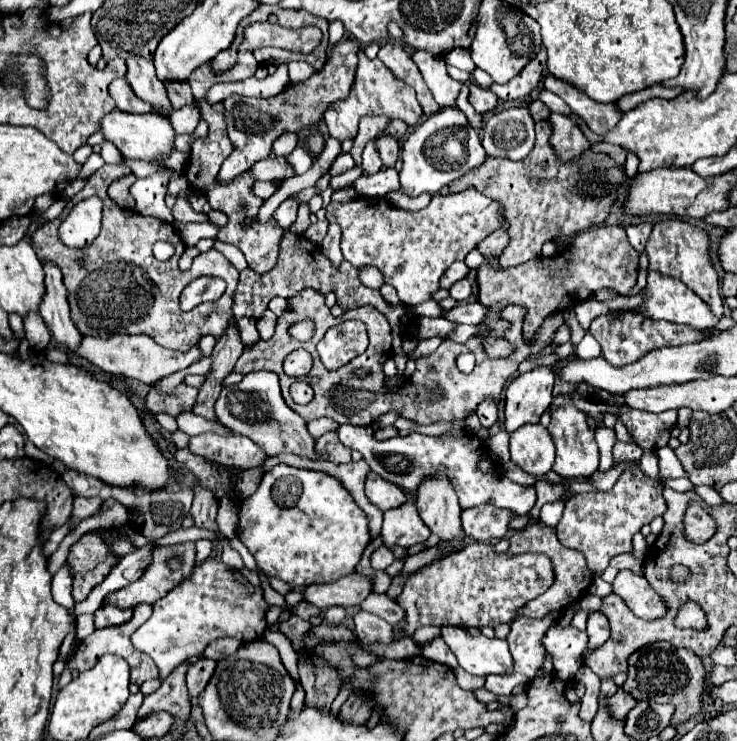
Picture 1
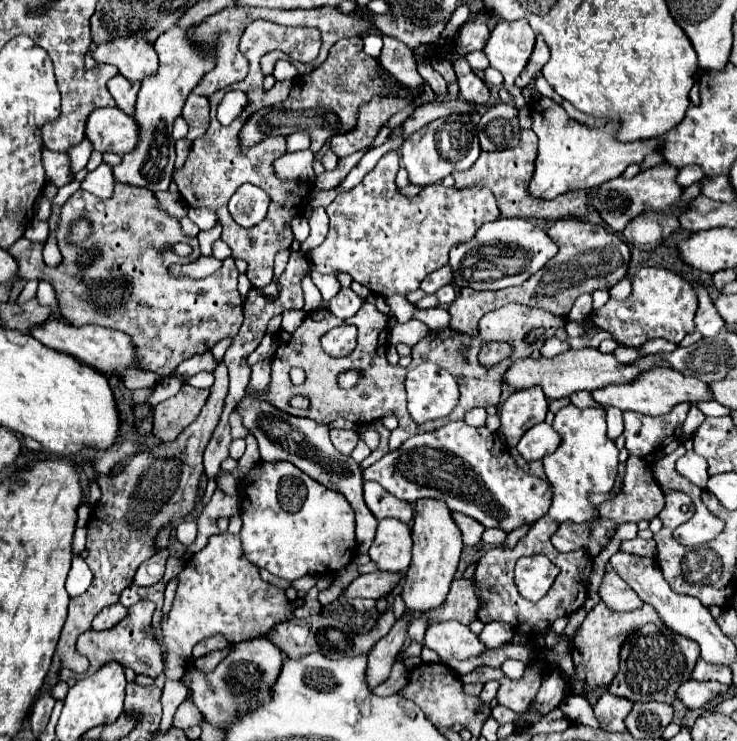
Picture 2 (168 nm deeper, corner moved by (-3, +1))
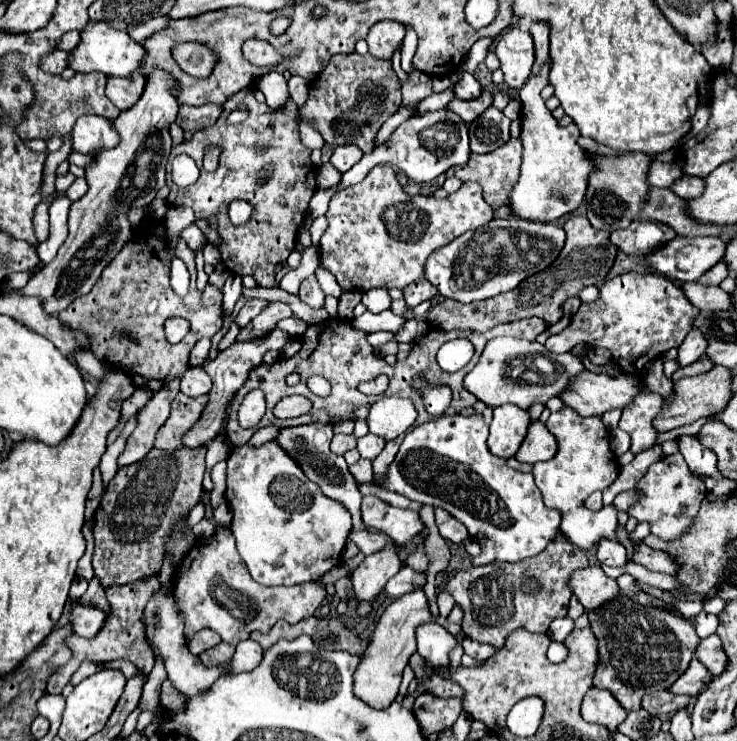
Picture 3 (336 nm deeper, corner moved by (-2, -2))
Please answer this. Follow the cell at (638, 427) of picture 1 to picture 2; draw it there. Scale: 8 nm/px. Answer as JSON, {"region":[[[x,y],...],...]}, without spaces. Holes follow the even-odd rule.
{"region":[[[679,403],[667,415],[661,417],[625,411],[623,435],[627,439],[625,445],[627,451],[635,457],[643,457],[661,451],[671,441],[681,439],[681,427],[687,417],[687,411],[689,411],[689,403]]]}

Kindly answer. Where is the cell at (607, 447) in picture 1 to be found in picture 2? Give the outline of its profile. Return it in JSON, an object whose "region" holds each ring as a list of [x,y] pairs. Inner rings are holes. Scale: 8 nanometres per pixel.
{"region":[[[607,407],[607,433],[611,439],[617,439],[623,433],[623,421],[621,421],[621,410],[616,407]]]}

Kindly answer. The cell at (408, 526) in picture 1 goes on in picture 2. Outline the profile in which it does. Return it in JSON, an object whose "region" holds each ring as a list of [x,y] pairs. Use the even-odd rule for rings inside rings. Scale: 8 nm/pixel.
{"region":[[[379,521],[377,537],[369,549],[369,559],[379,571],[405,571],[411,563],[411,533],[401,521]]]}

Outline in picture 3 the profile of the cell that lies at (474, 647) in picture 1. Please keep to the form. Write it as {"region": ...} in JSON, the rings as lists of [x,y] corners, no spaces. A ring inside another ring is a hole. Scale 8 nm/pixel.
{"region":[[[422,624],[416,630],[418,654],[424,656],[438,672],[450,664],[450,652],[460,644],[458,636],[450,634],[440,624]]]}

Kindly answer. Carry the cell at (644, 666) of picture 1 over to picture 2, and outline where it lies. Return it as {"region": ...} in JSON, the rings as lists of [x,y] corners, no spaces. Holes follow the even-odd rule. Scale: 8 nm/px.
{"region":[[[647,623],[633,631],[627,641],[621,645],[619,653],[619,671],[613,677],[611,685],[607,687],[609,693],[617,697],[625,697],[629,701],[663,701],[673,703],[673,691],[681,683],[685,683],[691,673],[693,665],[699,657],[699,645],[669,627],[657,627],[653,623]]]}

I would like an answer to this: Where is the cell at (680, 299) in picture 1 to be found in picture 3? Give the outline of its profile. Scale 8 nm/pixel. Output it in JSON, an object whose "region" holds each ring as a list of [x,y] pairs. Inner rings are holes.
{"region":[[[626,272],[608,280],[600,288],[600,298],[596,302],[582,302],[578,312],[572,316],[570,326],[556,336],[550,336],[544,346],[550,352],[570,352],[576,344],[588,348],[602,346],[612,352],[614,362],[624,374],[640,376],[648,362],[684,342],[696,312],[696,306],[688,304],[684,290],[672,280],[660,274]],[[642,354],[646,360],[642,360]]]}

